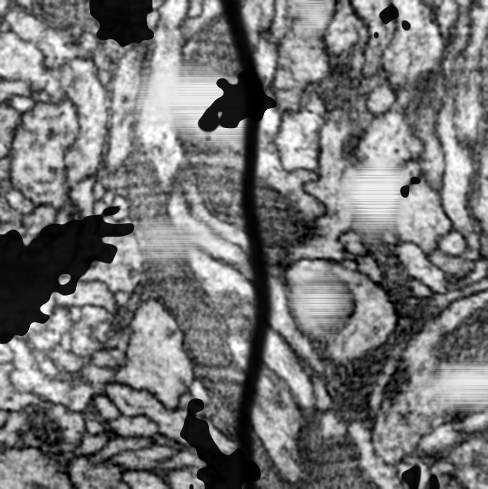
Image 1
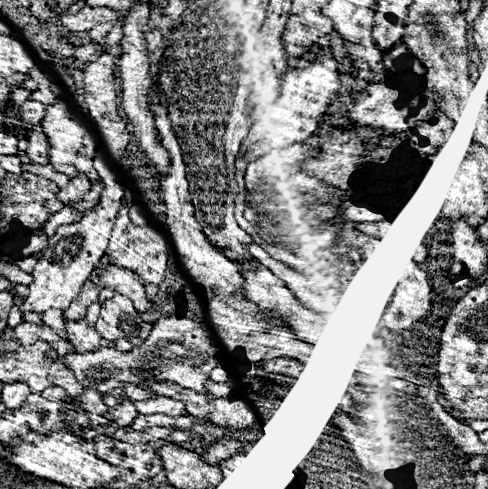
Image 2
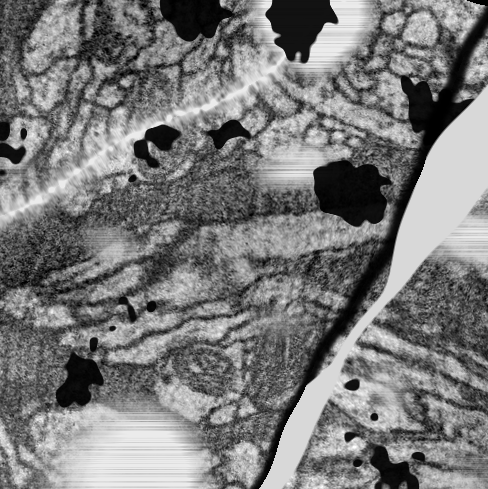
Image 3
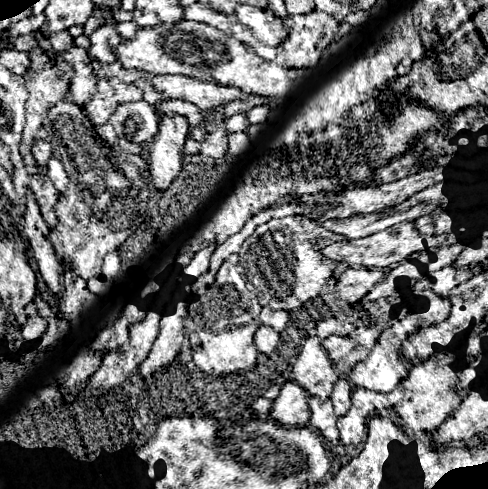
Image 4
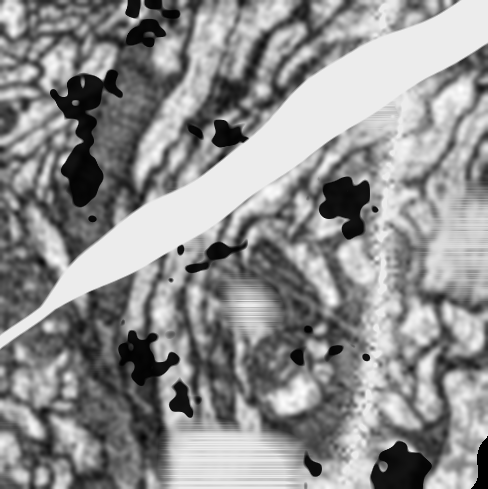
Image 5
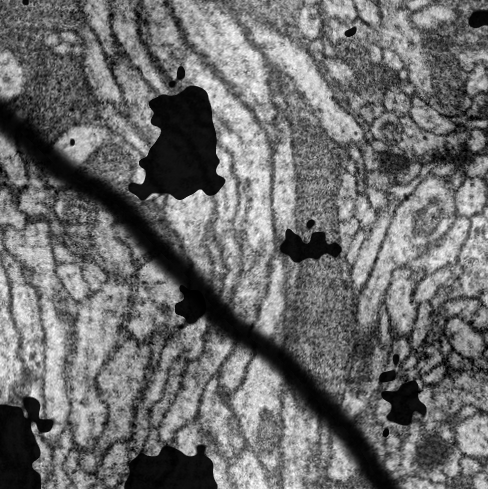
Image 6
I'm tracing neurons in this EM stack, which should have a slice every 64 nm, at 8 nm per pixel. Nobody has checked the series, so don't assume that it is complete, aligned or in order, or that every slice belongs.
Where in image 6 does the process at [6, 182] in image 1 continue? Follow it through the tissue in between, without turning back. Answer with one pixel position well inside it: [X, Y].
[422, 324]

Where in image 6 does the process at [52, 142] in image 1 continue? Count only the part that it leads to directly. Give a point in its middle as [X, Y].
[398, 299]

